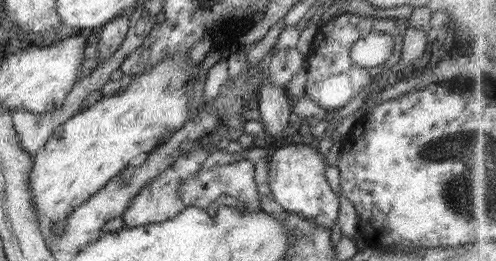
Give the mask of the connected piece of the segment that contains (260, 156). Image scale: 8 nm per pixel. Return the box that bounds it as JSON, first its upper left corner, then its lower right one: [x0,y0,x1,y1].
[121,145,270,227]

